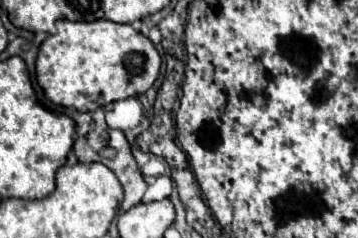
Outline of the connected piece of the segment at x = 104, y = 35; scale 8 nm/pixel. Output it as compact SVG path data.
M111 20L57 22L59 32L49 36L37 54L37 80L47 98L65 108L89 112L115 100L147 92L161 70L161 56L153 42L129 24Z

